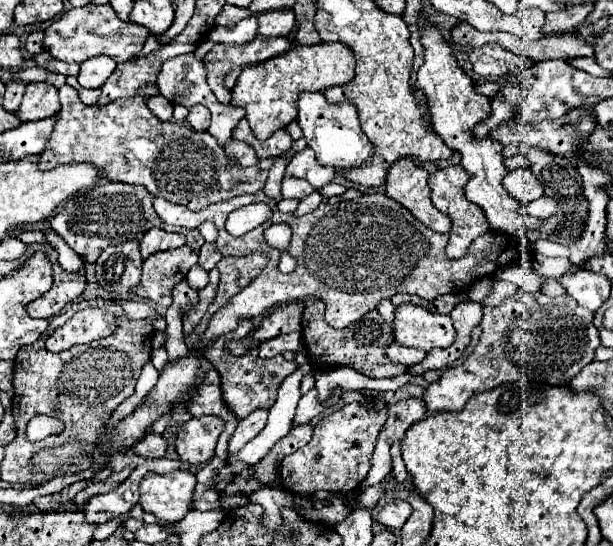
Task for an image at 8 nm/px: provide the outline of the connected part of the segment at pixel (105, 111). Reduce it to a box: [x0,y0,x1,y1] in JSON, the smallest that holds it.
[40,84,278,212]

